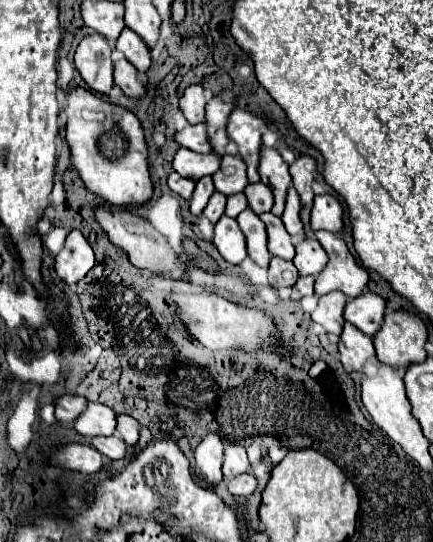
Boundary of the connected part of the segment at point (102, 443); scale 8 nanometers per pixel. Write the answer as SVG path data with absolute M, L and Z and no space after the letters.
M95 436L95 438L89 438L89 444L109 460L121 460L127 450L125 442L119 436Z

